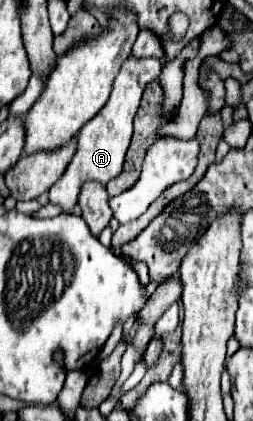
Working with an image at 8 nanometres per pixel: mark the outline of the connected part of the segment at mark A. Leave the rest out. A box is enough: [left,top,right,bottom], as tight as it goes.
[48,57,161,215]

